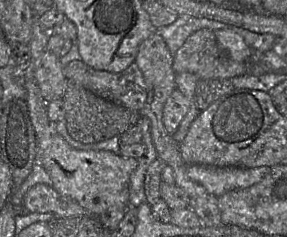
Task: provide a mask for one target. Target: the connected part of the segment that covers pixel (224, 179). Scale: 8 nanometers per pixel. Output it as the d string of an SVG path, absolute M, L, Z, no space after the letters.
M187 165L188 177L203 185L205 189L217 198L224 193L250 187L262 180L262 178L269 173L271 167L262 166L257 168L242 168L242 167L216 167L206 165Z

